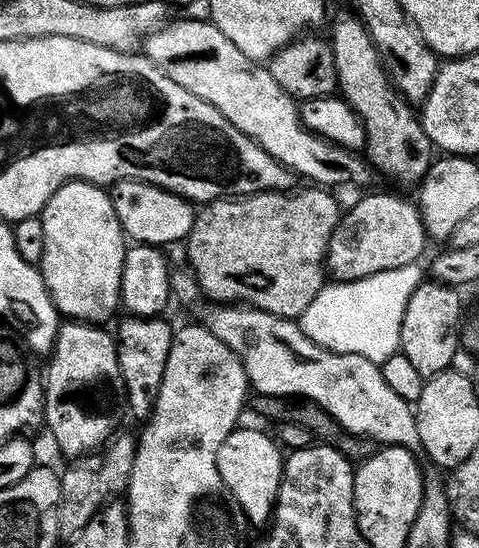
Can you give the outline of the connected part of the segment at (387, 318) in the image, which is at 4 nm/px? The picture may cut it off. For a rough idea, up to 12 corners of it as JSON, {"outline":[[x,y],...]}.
{"outline":[[419,263],[325,283],[298,317],[331,352],[397,355]]}

